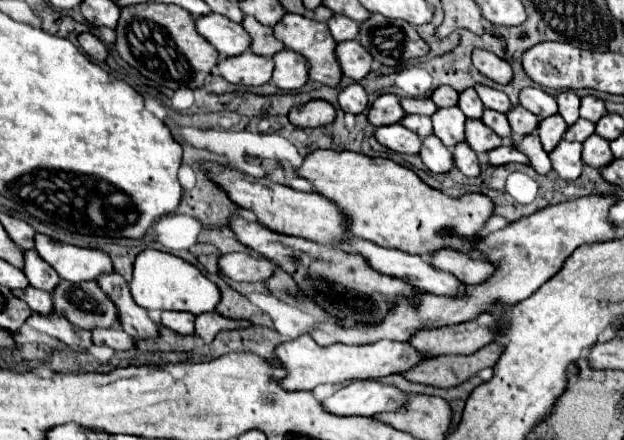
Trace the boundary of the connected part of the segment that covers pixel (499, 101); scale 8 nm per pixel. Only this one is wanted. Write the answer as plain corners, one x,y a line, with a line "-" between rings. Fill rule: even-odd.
475,86
475,90
477,90
479,98
483,100
485,108
497,110
497,112
501,112
501,114
507,114
507,112
509,112
511,102
509,102
509,98
507,98
505,92
495,90
495,88
487,88
487,86

